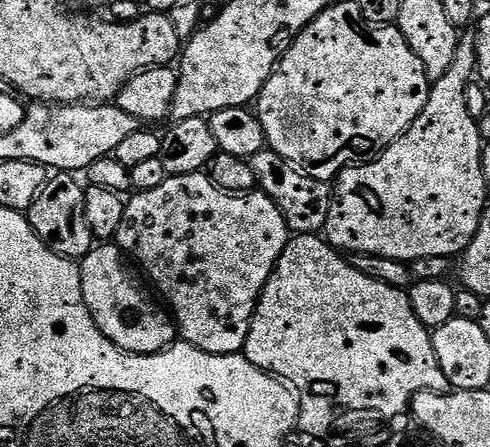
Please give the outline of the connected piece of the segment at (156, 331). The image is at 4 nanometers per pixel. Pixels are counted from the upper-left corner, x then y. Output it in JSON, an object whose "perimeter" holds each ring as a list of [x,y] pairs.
{"perimeter":[[[97,244],[82,258],[79,267],[86,307],[97,327],[119,349],[141,355],[162,353],[177,340],[178,330],[173,318],[148,298],[147,291],[140,286],[141,278],[132,274],[133,266],[126,260],[126,254],[119,245]]]}

